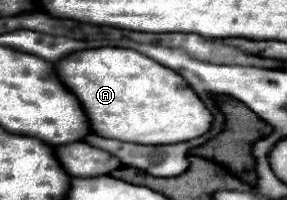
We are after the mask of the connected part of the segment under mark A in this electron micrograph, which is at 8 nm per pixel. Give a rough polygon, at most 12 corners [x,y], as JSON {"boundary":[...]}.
{"boundary":[[120,47],[56,69],[92,131],[202,137],[214,117],[176,71]]}

